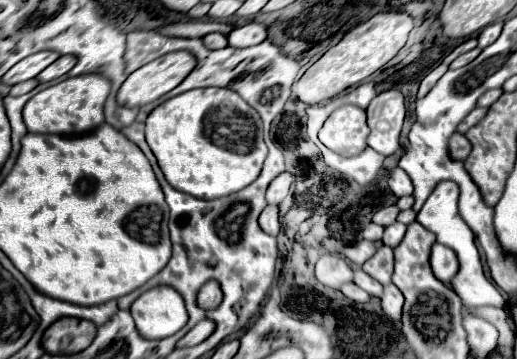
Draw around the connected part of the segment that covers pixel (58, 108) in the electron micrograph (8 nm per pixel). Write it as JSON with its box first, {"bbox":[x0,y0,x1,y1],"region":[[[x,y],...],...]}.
{"bbox":[24,74,110,134],"region":[[[82,74],[76,78],[68,78],[60,84],[54,84],[36,96],[32,96],[24,110],[24,124],[28,132],[40,134],[84,134],[98,128],[104,122],[104,102],[110,92],[110,82],[100,74]]]}

